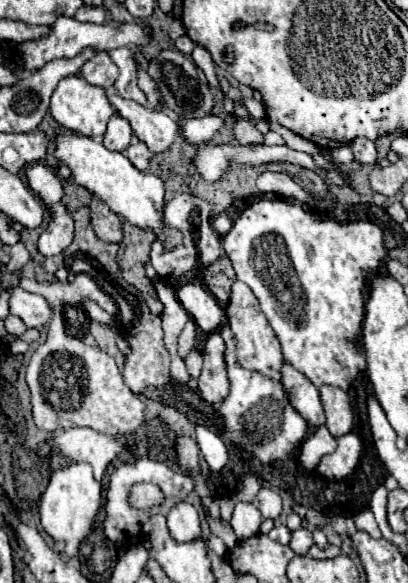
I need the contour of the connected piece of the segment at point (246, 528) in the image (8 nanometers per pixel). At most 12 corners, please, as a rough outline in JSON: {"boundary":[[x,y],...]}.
{"boundary":[[236,502],[230,526],[238,540],[258,534],[262,516],[254,504]]}

